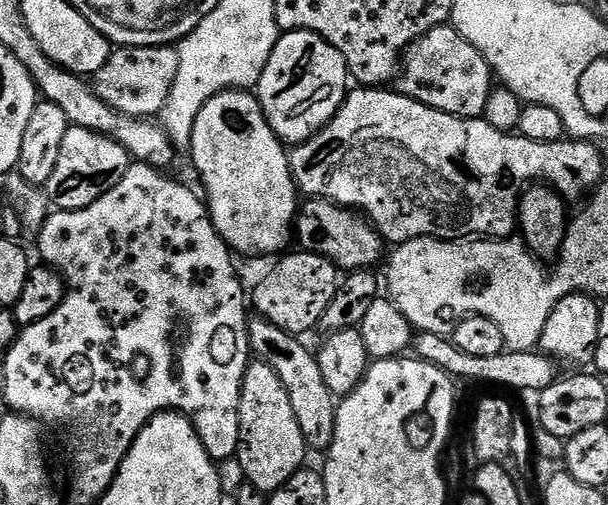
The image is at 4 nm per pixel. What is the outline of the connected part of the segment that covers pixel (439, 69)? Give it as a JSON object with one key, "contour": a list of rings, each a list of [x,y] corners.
{"contour":[[[445,24],[426,32],[404,51],[402,69],[398,75],[399,93],[418,100],[438,112],[459,118],[479,118],[486,108],[486,100],[494,88],[494,72],[488,61],[457,32],[456,27]]]}

